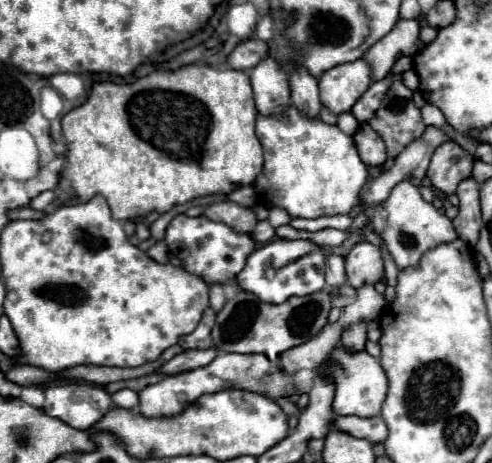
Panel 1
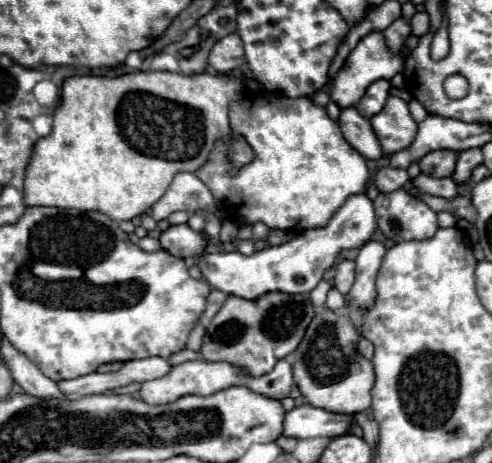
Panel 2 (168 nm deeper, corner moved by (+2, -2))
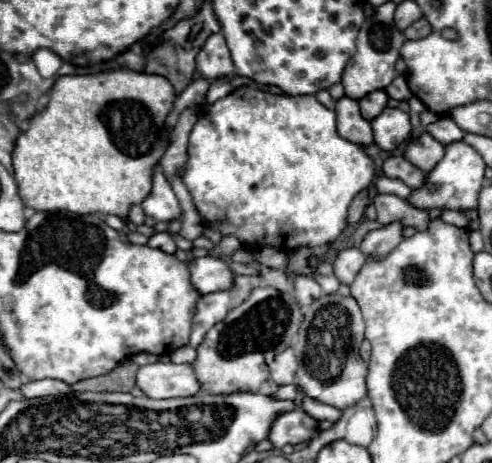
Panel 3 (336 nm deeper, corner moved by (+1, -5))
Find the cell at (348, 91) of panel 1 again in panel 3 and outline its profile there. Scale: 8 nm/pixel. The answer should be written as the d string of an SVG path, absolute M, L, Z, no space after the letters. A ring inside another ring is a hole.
M386 2L378 6L374 16L366 18L360 28L360 34L356 40L358 50L348 60L348 66L344 68L344 74L342 74L342 86L346 90L346 96L352 100L360 100L374 90L384 90L396 78L394 62L400 56L400 48L406 38L394 24L394 10L396 10L394 2Z

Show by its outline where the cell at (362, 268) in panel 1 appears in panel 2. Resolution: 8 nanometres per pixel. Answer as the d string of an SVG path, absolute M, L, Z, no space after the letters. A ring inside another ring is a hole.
M341 261L337 267L335 267L335 279L333 279L333 285L343 293L347 295L351 285L353 285L353 275L355 275L355 261Z

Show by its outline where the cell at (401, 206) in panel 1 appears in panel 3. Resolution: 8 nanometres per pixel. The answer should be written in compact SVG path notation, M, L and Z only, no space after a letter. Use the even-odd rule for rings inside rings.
M378 194L374 198L374 206L376 206L376 212L378 212L376 220L382 226L388 226L392 222L400 222L404 228L410 226L410 228L416 228L418 232L428 228L428 222L430 222L428 210L420 210L420 208L412 206L410 202L398 198L398 196Z

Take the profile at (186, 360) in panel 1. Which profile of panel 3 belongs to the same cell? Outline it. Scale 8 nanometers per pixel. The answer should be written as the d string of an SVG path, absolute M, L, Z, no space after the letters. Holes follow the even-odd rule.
M32 380L32 382L22 384L20 390L26 398L40 398L40 396L68 394L72 390L72 386L62 380Z

